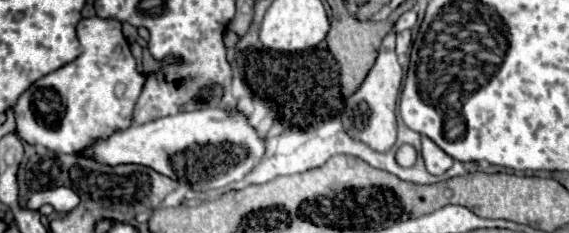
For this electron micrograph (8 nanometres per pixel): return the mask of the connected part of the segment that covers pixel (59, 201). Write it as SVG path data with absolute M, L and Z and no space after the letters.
M58 187L58 189L48 189L48 191L34 193L28 199L28 203L24 205L24 209L38 211L43 205L50 204L57 212L70 213L78 203L80 203L80 199L72 189Z

